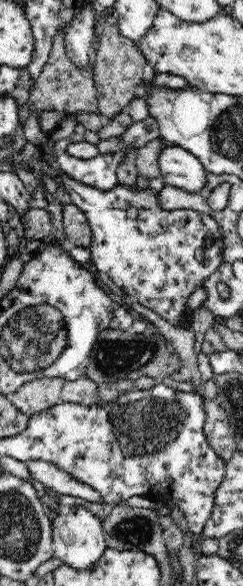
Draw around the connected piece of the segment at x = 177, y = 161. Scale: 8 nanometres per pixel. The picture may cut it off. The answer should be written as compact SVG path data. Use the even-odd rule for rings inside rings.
M167 146L159 156L160 170L166 184L187 192L198 192L205 187L206 169L193 154L179 146Z

